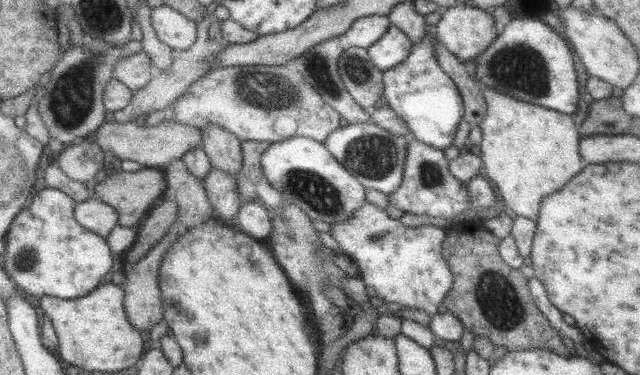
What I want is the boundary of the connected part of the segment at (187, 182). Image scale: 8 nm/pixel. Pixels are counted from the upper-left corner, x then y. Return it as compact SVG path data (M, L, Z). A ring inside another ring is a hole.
M171 164L163 167L162 171L167 181L162 200L175 201L177 209L187 216L183 229L215 219L215 209L209 202L201 180L189 174L185 168L177 168Z

